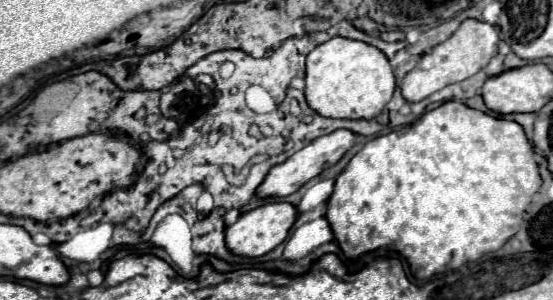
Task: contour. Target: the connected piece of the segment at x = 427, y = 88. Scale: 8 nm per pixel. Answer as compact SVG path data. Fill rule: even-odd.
M465 19L447 41L435 45L429 53L423 53L419 57L419 63L403 77L403 83L401 83L403 97L409 103L415 103L451 83L459 83L475 75L477 71L487 67L493 55L497 55L497 43L499 43L499 33L495 25L479 19Z

